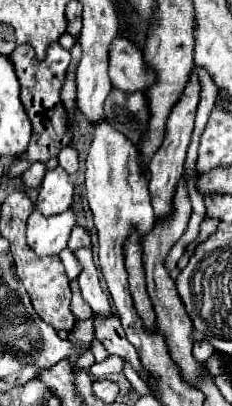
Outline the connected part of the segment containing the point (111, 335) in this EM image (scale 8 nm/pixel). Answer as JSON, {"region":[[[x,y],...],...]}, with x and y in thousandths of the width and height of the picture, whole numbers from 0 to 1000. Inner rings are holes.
{"region":[[[405,773],[405,828],[448,847],[448,857],[474,872],[509,872],[517,882],[552,887],[586,916],[603,916],[603,887],[586,882],[586,862],[543,837],[526,798],[491,773],[466,773],[466,778]]]}

